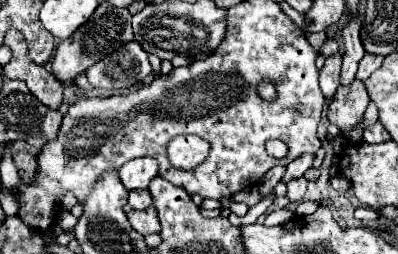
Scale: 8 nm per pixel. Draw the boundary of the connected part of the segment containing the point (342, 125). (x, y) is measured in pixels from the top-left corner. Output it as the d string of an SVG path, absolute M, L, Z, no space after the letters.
M354 79L348 87L338 87L332 103L328 105L328 121L342 133L356 129L362 123L364 111L370 103L362 81Z

